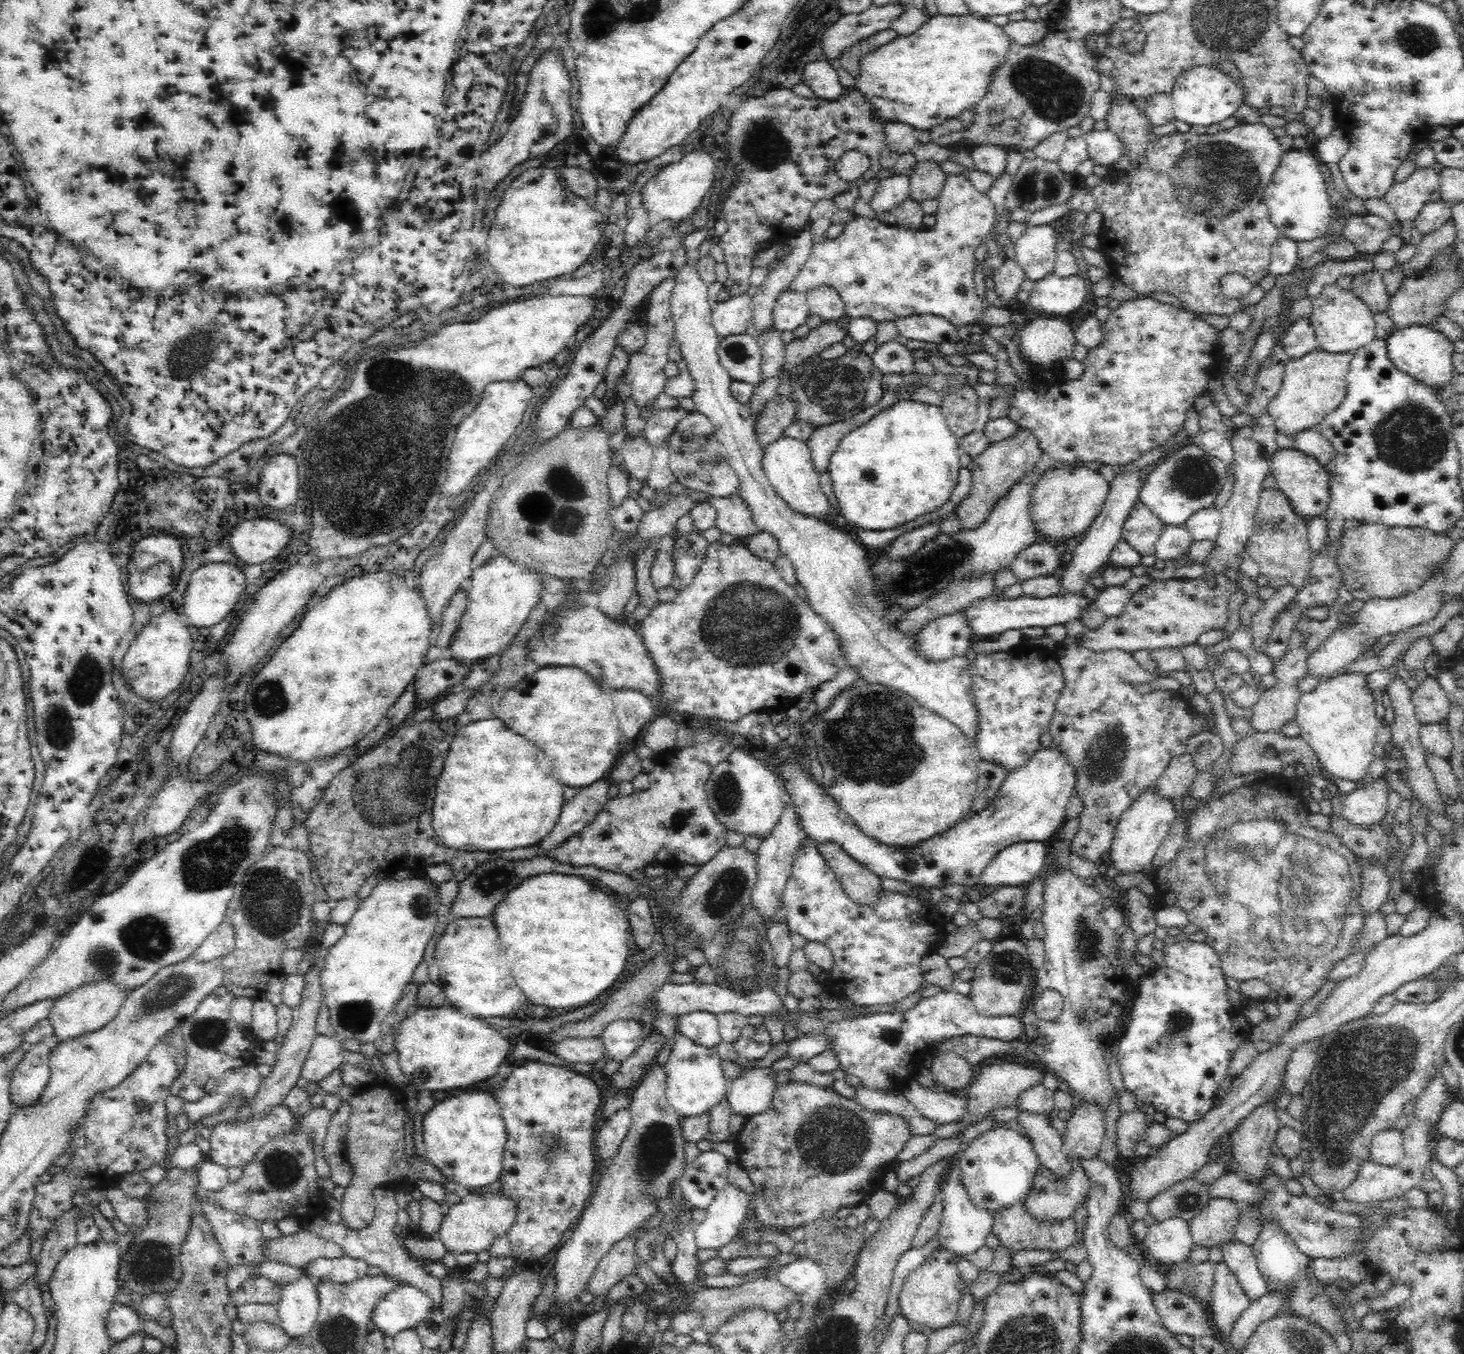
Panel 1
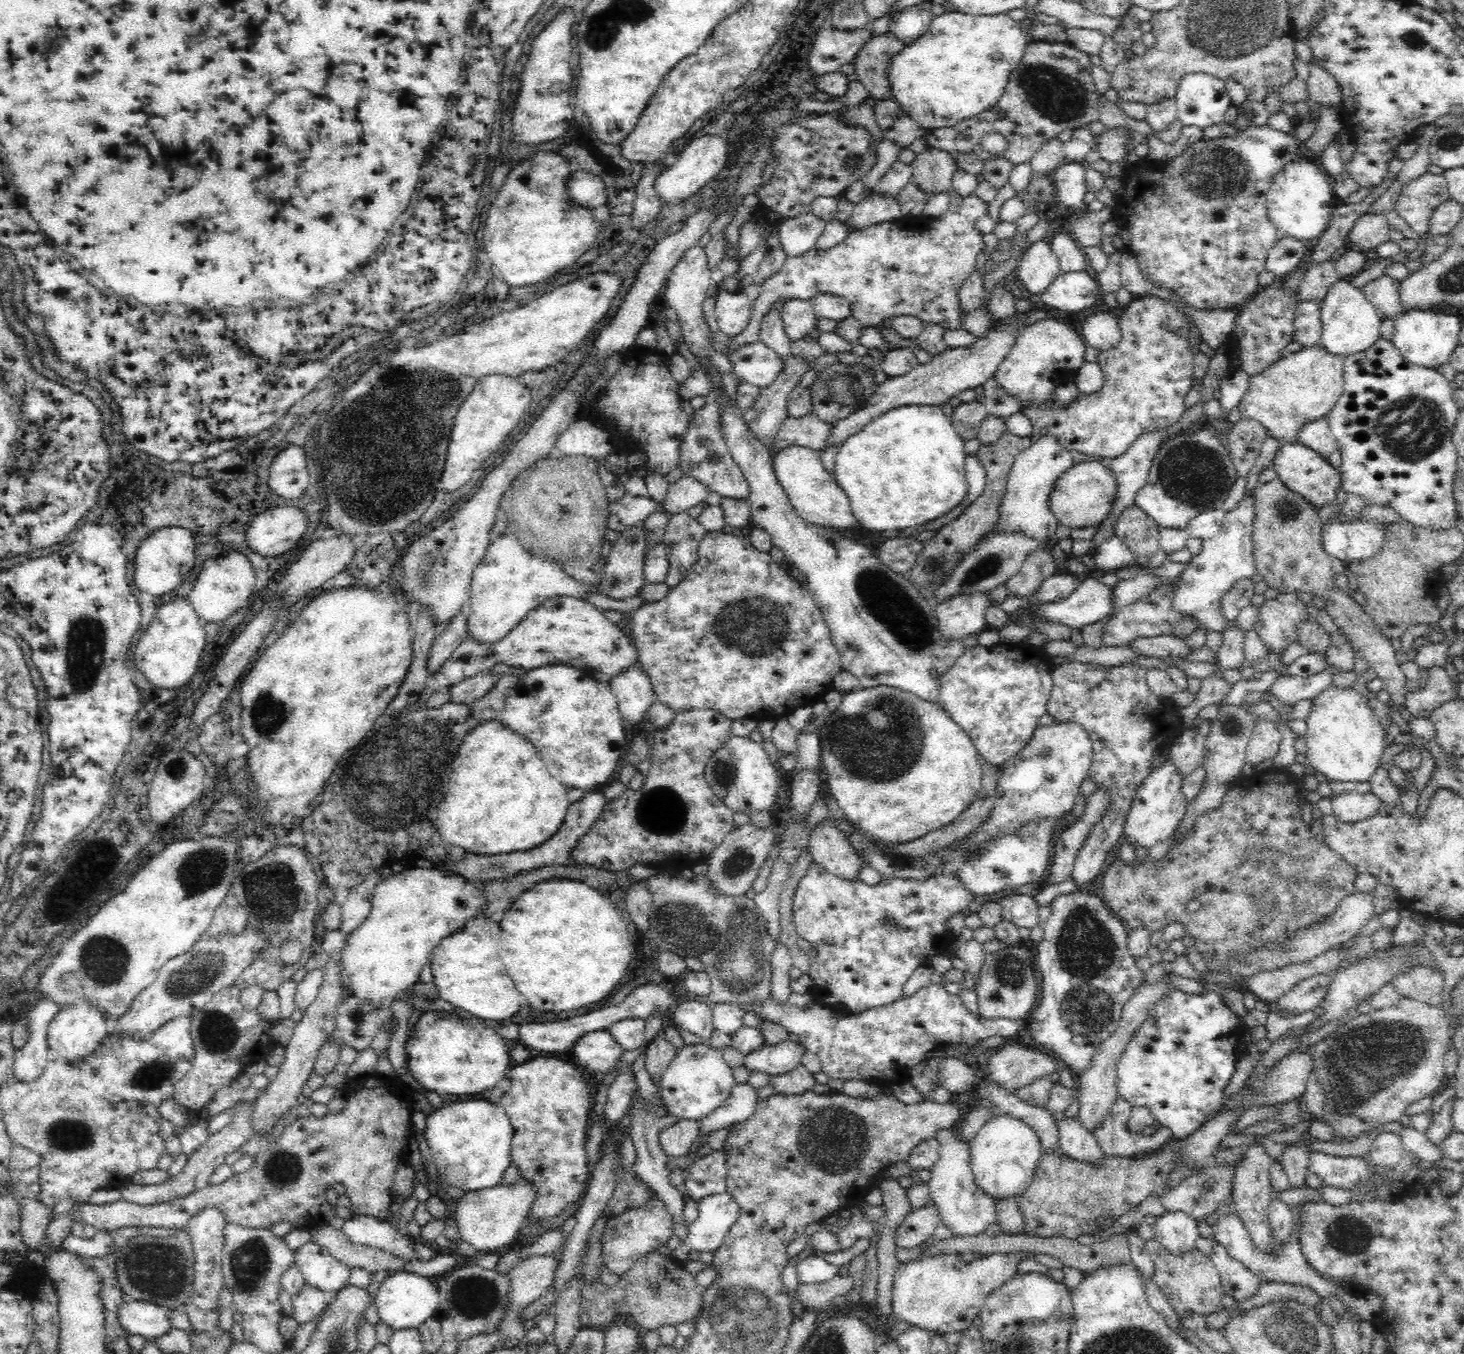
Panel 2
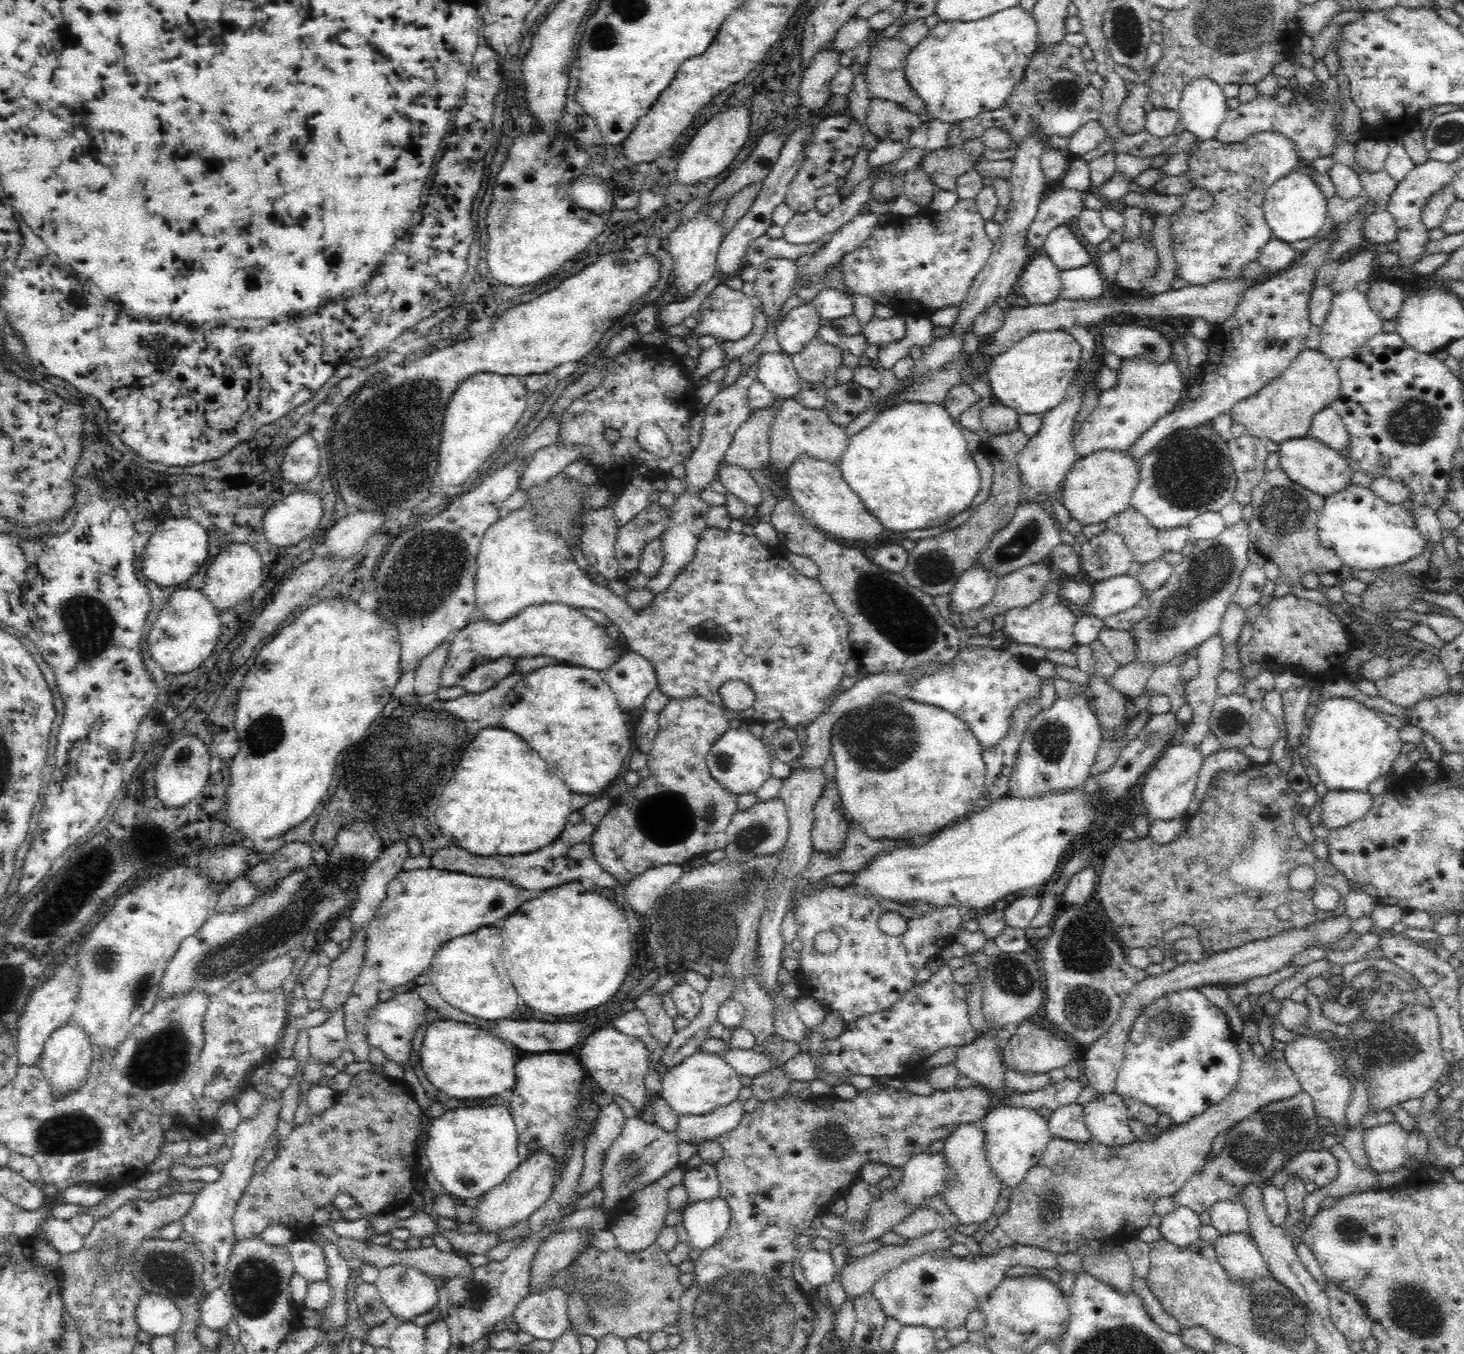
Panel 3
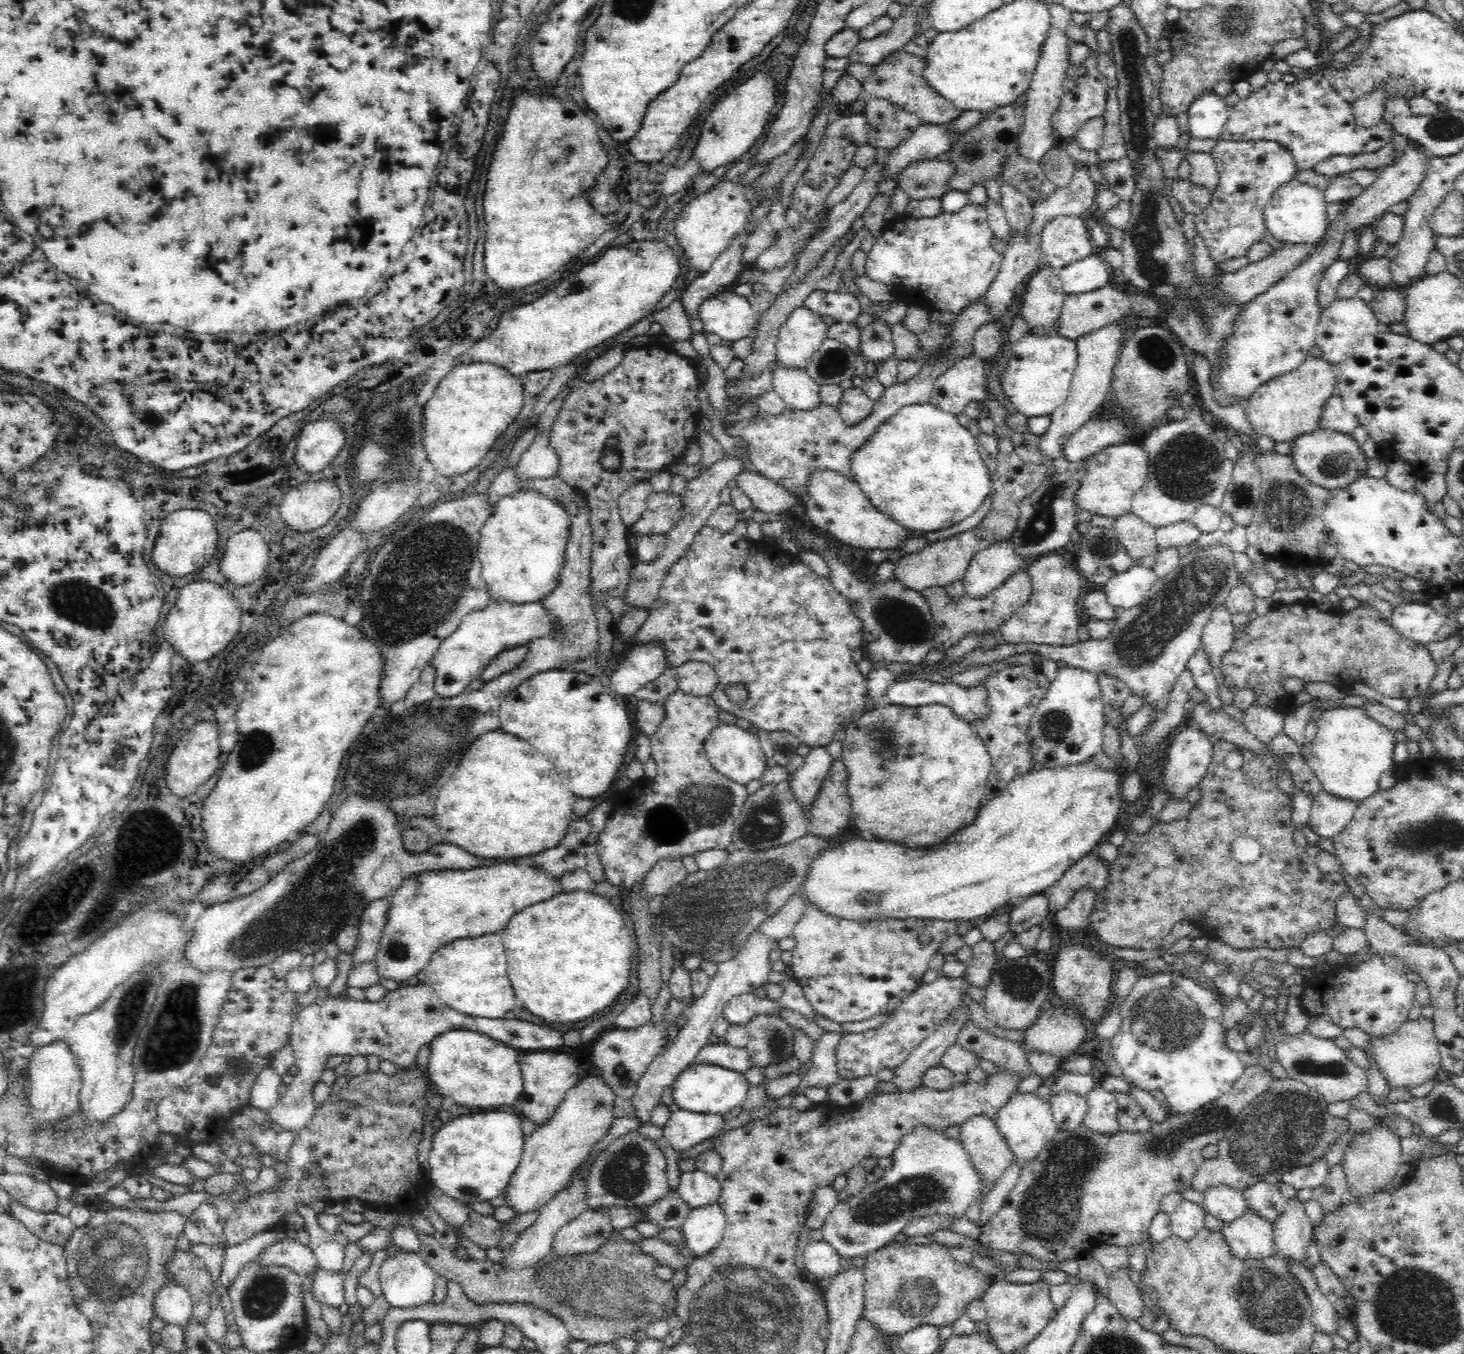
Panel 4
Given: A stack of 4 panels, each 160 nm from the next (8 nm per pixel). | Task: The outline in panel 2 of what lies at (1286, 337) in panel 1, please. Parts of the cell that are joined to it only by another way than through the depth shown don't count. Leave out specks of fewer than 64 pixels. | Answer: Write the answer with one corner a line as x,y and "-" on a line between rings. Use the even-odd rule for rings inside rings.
1301,301
1294,318
1293,341
1303,348
1316,347
1319,344
1322,330
1320,320
1321,301

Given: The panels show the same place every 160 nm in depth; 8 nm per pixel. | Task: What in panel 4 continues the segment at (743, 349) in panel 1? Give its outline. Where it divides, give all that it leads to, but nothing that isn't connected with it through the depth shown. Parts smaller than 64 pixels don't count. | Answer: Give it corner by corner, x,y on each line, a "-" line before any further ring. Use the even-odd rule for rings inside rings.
776,364
772,385
774,385
774,391
788,405
789,410
814,410
823,404
820,385
814,382
804,370
786,370

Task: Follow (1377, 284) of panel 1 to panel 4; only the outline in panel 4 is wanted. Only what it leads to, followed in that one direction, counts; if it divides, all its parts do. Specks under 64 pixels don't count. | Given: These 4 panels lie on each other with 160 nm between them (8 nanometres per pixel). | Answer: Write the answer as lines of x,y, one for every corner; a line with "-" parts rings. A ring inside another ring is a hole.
1377,288
1369,309
1375,314
1379,330
1387,330
1392,324
1404,323
1406,301
1404,294
1387,288

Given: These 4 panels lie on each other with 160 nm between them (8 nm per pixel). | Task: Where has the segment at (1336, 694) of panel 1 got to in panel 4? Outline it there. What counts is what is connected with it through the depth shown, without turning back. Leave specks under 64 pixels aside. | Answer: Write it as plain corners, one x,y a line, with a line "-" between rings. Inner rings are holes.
1338,706
1323,711
1317,718
1317,733
1313,741
1307,744
1310,747
1312,757
1308,764
1314,774
1320,779
1324,792
1333,797
1350,802
1362,802
1379,791
1380,774
1392,769
1393,748
1396,742
1396,734
1386,726
1368,718
1362,710
1356,706

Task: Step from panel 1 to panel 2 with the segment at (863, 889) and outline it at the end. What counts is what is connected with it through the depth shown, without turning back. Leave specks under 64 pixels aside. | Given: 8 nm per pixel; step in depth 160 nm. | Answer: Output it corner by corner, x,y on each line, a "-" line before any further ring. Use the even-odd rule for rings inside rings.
826,817
812,828
808,848
813,862
823,866
830,874
860,881
858,872
864,866
863,859
856,854
842,827
831,817

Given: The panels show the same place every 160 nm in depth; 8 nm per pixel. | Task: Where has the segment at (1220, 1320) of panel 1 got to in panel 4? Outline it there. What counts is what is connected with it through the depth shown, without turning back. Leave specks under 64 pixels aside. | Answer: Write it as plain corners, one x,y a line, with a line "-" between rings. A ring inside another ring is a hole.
1245,1211
1234,1220
1223,1221
1221,1229
1232,1253
1243,1259
1276,1253
1273,1232
1272,1221

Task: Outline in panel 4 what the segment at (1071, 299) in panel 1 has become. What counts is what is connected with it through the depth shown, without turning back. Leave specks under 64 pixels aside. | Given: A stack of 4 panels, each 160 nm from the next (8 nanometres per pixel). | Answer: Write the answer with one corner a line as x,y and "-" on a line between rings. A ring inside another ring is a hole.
1090,253
1082,260
1061,269
1053,269
1054,274
1060,279
1064,292
1069,294
1082,294
1108,285
1111,277
1111,268
1102,256

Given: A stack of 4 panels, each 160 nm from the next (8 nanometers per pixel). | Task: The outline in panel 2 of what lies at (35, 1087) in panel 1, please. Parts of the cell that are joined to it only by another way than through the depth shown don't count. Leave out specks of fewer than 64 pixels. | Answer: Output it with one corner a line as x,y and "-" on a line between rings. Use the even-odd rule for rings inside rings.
39,997
36,1005
25,1016
28,1040
22,1048
14,1052
13,1070
18,1082
30,1082
40,1078
40,1072
50,1059
48,1030
61,1008
62,1006
50,997

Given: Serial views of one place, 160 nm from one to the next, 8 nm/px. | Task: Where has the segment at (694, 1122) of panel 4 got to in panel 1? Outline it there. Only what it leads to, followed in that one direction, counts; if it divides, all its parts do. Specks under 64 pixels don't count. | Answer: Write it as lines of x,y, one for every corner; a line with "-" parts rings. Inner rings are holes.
762,1068
731,1080
726,1098
730,1112
747,1118
768,1110
778,1085
774,1077
771,1068

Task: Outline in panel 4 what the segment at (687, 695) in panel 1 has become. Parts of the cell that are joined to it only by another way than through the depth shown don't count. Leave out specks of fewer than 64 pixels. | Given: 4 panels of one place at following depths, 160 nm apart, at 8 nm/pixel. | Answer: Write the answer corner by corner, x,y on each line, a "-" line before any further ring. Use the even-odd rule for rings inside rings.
518,489
502,495
481,526
479,558
493,601
540,602
556,588
571,525
562,505
538,489
-
707,524
694,536
691,546
685,551
684,556
674,564
668,572
663,586
659,590
657,600
650,610
647,620
638,628
636,640
640,643
660,639
664,641
668,655
668,665
682,666
690,661
700,661
710,664
717,673
717,686
711,695
717,706
737,718
746,718
759,730
774,732
786,730
792,733
801,744
806,746
826,746
832,742
836,732
848,728
856,718
860,718
864,712
872,709
872,699
868,695
867,676
864,676
858,669
856,662
852,659
852,651
863,648
863,630
860,620
855,616
853,607
848,598
837,591
831,580
825,576
819,576
815,570
811,570
800,561
797,555
782,552
773,543
762,541
749,541
738,537
732,531
724,533
713,529
-
735,687
742,687
745,691
744,700
741,703
734,703
728,695
728,691

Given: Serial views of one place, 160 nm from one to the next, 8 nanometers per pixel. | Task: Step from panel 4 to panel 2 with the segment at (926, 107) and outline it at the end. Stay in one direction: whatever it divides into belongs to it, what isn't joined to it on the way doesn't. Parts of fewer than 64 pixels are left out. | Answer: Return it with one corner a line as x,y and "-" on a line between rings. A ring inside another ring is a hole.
888,31
886,34
870,38
858,51
852,64
854,64
856,75
858,75
858,81
864,85
870,97
876,100
892,99
894,97
893,87
889,80
891,64
896,54
900,53
900,50
904,50
906,46
906,43
903,43
899,38
896,38
894,34

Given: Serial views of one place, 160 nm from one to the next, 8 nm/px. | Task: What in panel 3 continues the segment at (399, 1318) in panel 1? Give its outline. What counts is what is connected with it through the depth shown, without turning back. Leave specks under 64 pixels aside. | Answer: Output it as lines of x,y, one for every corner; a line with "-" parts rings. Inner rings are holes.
392,1263
390,1266
382,1267
378,1273
379,1276
375,1281
376,1288
393,1316
400,1317
404,1321
412,1320
430,1312
439,1302
439,1281
421,1270
403,1263

